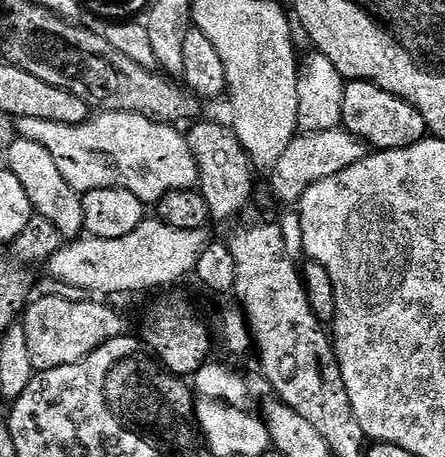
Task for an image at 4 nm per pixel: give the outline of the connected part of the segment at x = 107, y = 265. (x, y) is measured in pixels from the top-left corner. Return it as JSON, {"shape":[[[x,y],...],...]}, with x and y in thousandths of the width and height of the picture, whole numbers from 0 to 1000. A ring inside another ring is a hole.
{"shape":[[[351,473],[330,475],[306,499],[297,499],[297,508],[288,508],[288,516],[270,516],[267,521],[216,521],[209,516],[178,516],[164,525],[151,527],[135,540],[119,560],[108,567],[108,582],[112,582],[112,600],[121,608],[133,608],[148,626],[169,626],[175,635],[204,635],[204,646],[238,648],[229,643],[310,643],[317,635],[355,635],[362,626],[382,626],[389,617],[407,613],[416,600],[422,604],[436,600],[440,578],[449,569],[449,551],[458,551],[458,543],[467,536],[465,505],[452,503],[416,503],[413,499],[391,499],[378,490],[362,486]]]}

